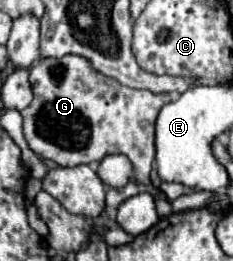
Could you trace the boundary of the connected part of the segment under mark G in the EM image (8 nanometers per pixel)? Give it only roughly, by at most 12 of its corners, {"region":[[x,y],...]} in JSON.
{"region":[[79,55],[37,59],[29,147],[61,167],[121,153],[149,183],[171,99]]}

